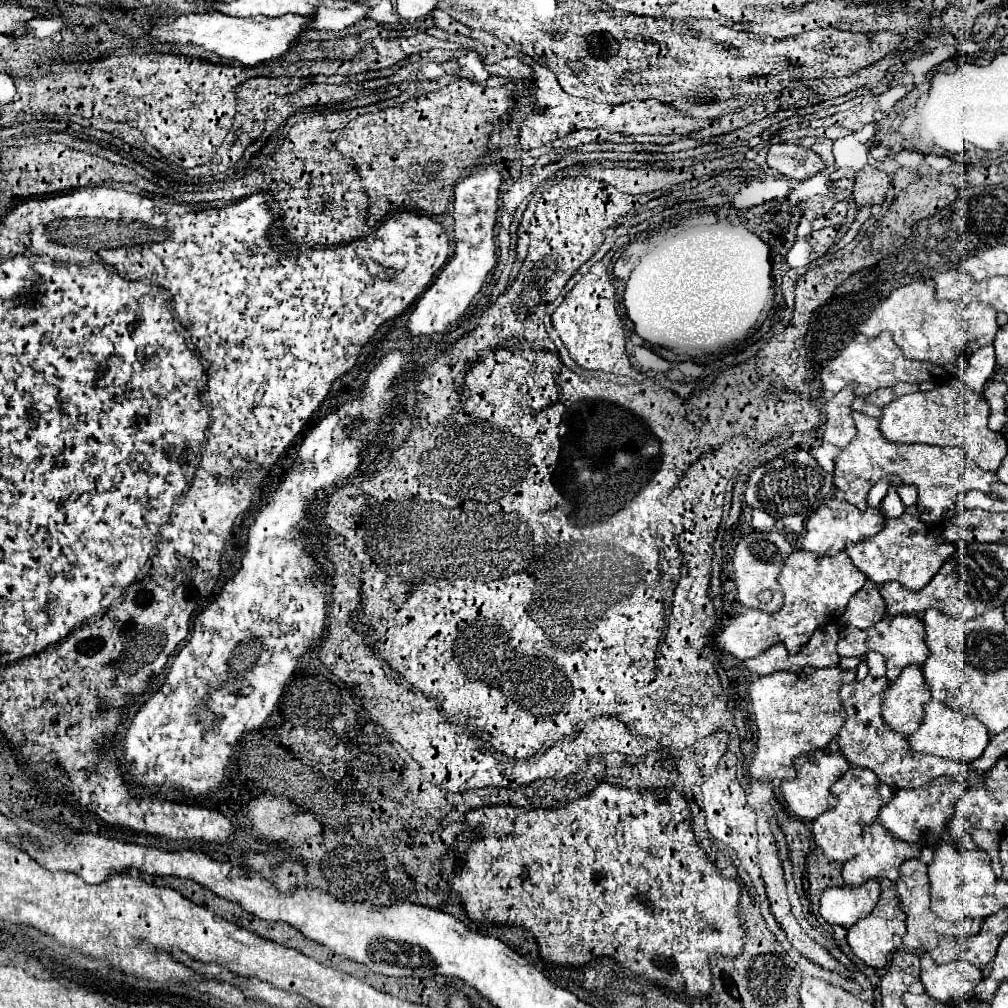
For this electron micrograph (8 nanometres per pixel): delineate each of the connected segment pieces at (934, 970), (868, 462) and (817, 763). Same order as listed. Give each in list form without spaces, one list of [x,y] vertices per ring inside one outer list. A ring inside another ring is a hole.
[[[950,961],[922,971],[920,981],[928,995],[940,1003],[956,1003],[974,997],[974,987],[982,973],[968,961]]]
[[[852,413],[856,421],[856,437],[848,447],[840,451],[834,459],[834,485],[842,491],[842,499],[864,511],[868,507],[868,491],[886,475],[898,475],[904,483],[912,483],[918,489],[918,513],[926,523],[942,523],[954,517],[956,505],[962,495],[970,489],[980,489],[986,495],[992,495],[990,483],[998,481],[996,473],[982,471],[974,461],[968,461],[962,449],[958,447],[932,447],[932,445],[896,445],[884,441],[878,429],[878,419]]]
[[[836,739],[824,749],[818,749],[818,751],[812,751],[808,755],[796,757],[794,765],[796,765],[798,775],[792,781],[784,781],[782,787],[780,787],[782,797],[786,801],[786,809],[788,809],[790,815],[796,815],[796,817],[800,817],[804,821],[814,821],[818,815],[822,815],[824,811],[828,811],[828,809],[832,809],[836,805],[836,799],[830,793],[830,787],[844,775],[844,771],[850,769],[850,765],[840,755]]]

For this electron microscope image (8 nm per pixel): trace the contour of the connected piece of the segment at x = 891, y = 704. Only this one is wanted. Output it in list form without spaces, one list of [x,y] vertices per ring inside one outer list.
[[[920,667],[902,669],[900,677],[882,693],[882,719],[904,737],[918,729],[924,711],[922,705],[930,699],[928,685]]]

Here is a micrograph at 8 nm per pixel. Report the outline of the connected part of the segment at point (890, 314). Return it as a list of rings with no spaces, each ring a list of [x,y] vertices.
[[[910,283],[894,289],[860,325],[860,333],[866,337],[876,337],[878,333],[888,335],[904,351],[906,357],[930,361],[934,365],[954,363],[960,355],[970,357],[980,347],[992,345],[996,331],[996,311],[990,305],[938,301],[934,287],[928,283]]]

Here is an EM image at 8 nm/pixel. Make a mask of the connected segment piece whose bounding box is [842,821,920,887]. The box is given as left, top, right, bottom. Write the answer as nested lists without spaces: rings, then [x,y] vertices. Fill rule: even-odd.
[[[874,821],[872,825],[866,827],[862,839],[864,839],[864,847],[860,849],[860,853],[852,861],[844,863],[844,869],[842,869],[844,881],[848,885],[852,885],[852,887],[862,885],[866,879],[890,879],[890,881],[896,881],[898,875],[900,875],[898,867],[902,865],[902,861],[920,855],[920,845],[914,845],[914,843],[908,845],[906,841],[894,839],[878,821]]]

